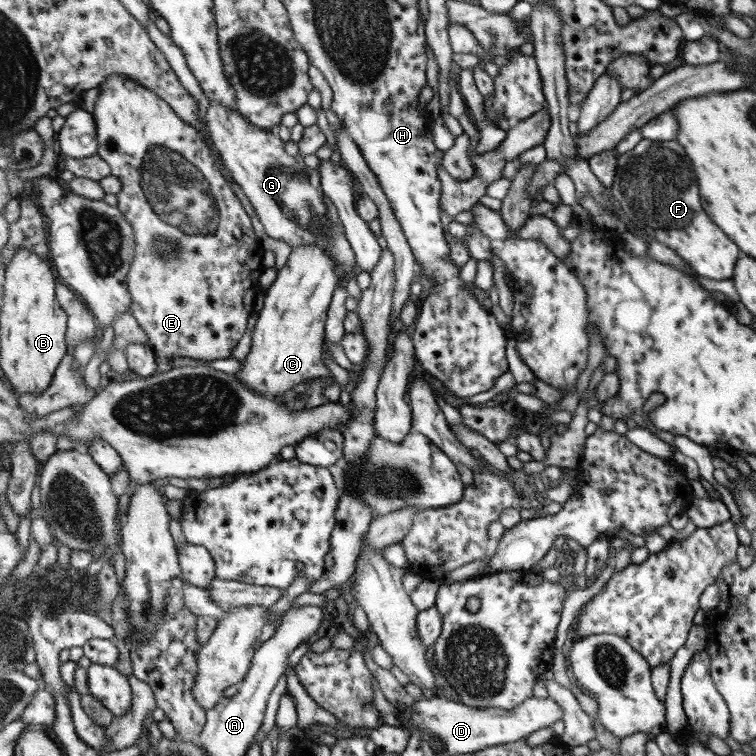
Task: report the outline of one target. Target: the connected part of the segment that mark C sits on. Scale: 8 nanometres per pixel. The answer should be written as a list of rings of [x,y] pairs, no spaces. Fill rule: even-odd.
[[[301,245],[293,249],[286,265],[279,271],[277,280],[264,290],[264,306],[258,314],[258,321],[252,332],[252,346],[242,361],[242,369],[236,374],[242,383],[251,390],[265,394],[267,398],[287,397],[298,387],[316,376],[331,376],[331,370],[323,363],[325,351],[326,323],[334,294],[343,282],[339,266],[321,248],[314,245]]]

